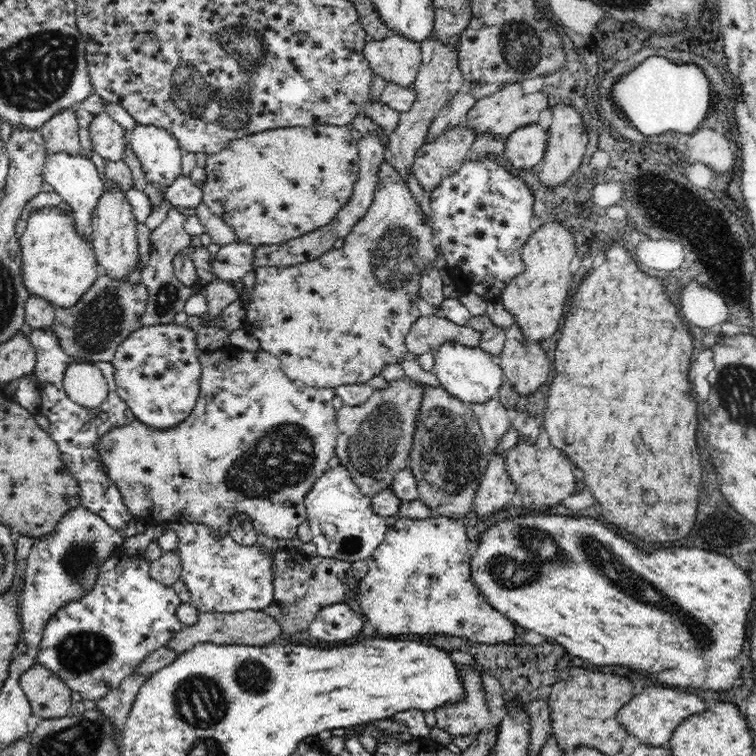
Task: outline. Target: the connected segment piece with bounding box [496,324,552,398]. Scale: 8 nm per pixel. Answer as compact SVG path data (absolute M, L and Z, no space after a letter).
M513 324L505 330L504 348L497 356L498 365L502 367L504 380L513 385L519 396L528 398L538 392L550 372L550 360L540 343L526 343L522 331Z

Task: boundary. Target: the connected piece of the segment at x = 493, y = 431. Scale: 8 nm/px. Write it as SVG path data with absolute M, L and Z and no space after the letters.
M495 399L488 400L483 404L469 404L469 406L478 419L485 444L490 450L494 450L502 435L506 434L512 426L508 417L508 409Z

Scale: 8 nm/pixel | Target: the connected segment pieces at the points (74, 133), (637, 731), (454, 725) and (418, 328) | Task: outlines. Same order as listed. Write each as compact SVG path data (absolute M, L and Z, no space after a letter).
M70 108L63 110L38 128L44 137L46 156L53 155L55 152L64 152L74 156L84 154L78 137L79 127L75 110Z
M649 686L641 694L634 695L616 716L616 720L628 734L634 734L640 740L641 744L648 744L654 748L660 748L667 745L672 738L675 728L683 722L684 719L692 715L698 715L706 710L706 702L702 697L696 694L680 692L680 689L674 689L671 686Z
M459 665L458 669L464 674L462 679L466 695L459 702L435 708L433 713L437 727L446 730L452 737L475 737L490 725L490 709L486 704L480 671L465 665Z
M428 315L420 317L408 332L405 343L412 357L429 350L438 350L442 344L454 341L468 347L478 347L481 333L470 326L451 322L444 316Z

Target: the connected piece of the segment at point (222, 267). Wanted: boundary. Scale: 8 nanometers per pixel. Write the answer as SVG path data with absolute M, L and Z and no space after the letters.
M234 241L232 243L222 245L219 251L213 256L214 260L209 261L209 271L213 272L213 280L218 282L230 282L242 294L244 290L243 280L245 276L254 270L253 258L254 246L244 241Z

